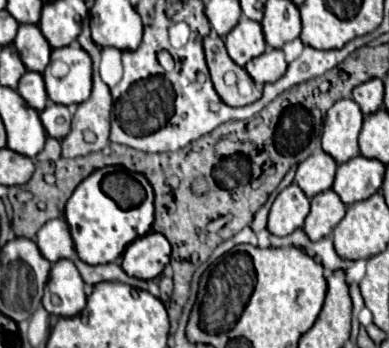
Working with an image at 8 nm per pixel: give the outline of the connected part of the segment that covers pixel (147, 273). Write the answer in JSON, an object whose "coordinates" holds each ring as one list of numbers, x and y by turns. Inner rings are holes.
{"coordinates":[[150,232,142,238,136,238,122,254,122,270,128,276,140,280,152,280,160,276,164,266,168,266,168,262,170,262,170,244,158,232]]}

